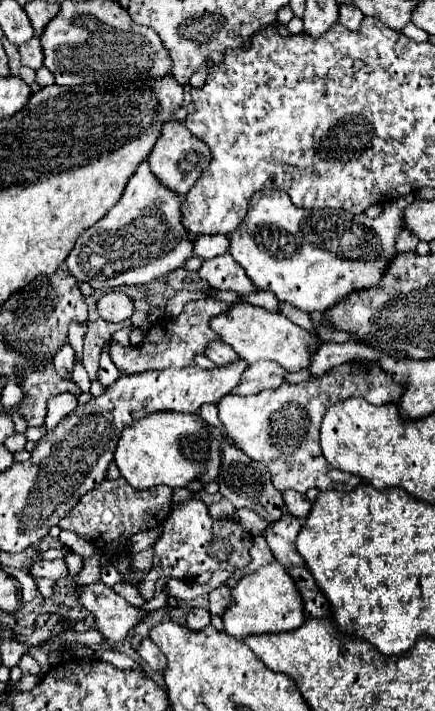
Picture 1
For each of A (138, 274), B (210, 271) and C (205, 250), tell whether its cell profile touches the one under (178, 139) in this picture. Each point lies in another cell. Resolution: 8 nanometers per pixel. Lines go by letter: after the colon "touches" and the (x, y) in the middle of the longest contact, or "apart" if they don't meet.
A: touches (162, 182)
B: apart
C: apart

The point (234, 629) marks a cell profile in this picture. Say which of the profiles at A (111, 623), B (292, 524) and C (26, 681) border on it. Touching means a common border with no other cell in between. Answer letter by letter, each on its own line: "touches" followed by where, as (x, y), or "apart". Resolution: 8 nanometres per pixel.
A: apart
B: touches (281, 562)
C: apart

